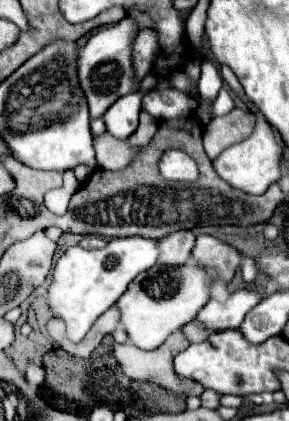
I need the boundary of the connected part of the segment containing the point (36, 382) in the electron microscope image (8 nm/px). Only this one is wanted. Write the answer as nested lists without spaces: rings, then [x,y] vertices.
[[[30,364],[28,370],[26,370],[26,380],[34,388],[40,388],[42,386],[42,380],[44,380],[44,368],[42,366],[36,366],[36,364]]]

